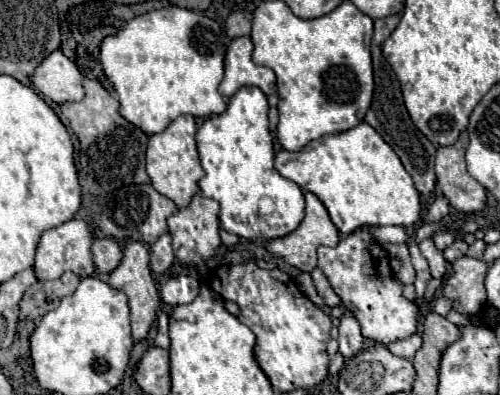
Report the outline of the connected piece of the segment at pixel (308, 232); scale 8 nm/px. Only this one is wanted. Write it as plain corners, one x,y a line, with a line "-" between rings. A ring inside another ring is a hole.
305,192
305,204
307,204
307,208
305,208
303,222
291,234
287,234
283,238
269,240
265,244
265,248
271,254
275,254
275,256
285,258
291,266
295,266
299,270
305,270
305,272
311,272
315,268
315,264
317,264
317,254
315,254
317,246
321,246
321,244
325,244
325,246
337,246
337,242
339,242
339,230
333,226
331,218
329,218
329,214
325,210
325,206
321,204
321,200
315,194

